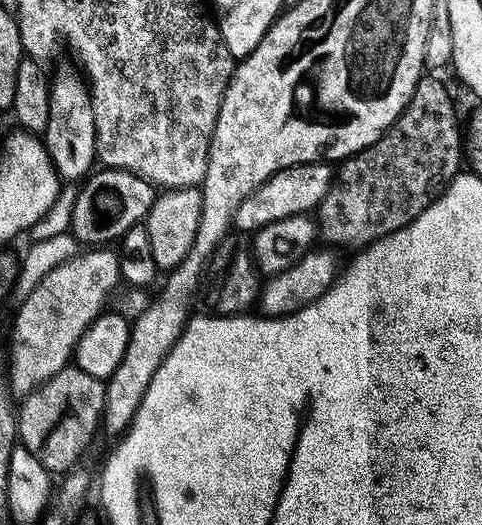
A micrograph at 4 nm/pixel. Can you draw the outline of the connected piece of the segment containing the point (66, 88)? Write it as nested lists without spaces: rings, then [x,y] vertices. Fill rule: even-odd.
[[[75,69],[73,70],[60,70],[57,74],[51,75],[52,103],[47,116],[48,127],[44,129],[42,141],[44,147],[48,149],[57,179],[64,181],[65,178],[68,182],[79,183],[88,177],[97,161],[96,129],[89,87],[85,79]]]

